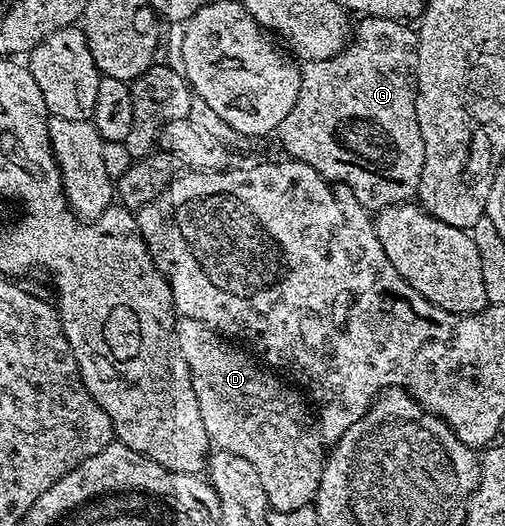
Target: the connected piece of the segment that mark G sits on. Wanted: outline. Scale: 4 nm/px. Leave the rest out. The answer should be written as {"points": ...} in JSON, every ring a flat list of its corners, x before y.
{"points":[[362,16,359,21,346,47,335,56,301,65,300,94,276,136,282,139,283,153,289,159,312,166,331,185,352,190,367,210,381,210,413,201,424,170,424,138,420,138,420,122,416,122,416,80,412,75,418,33,400,20]]}

